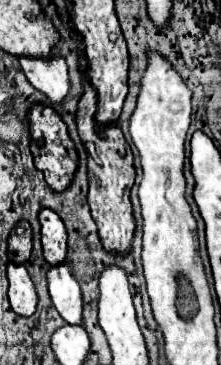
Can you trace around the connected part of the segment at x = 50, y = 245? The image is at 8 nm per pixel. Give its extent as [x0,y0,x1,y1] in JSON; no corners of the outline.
[40,208,68,266]

